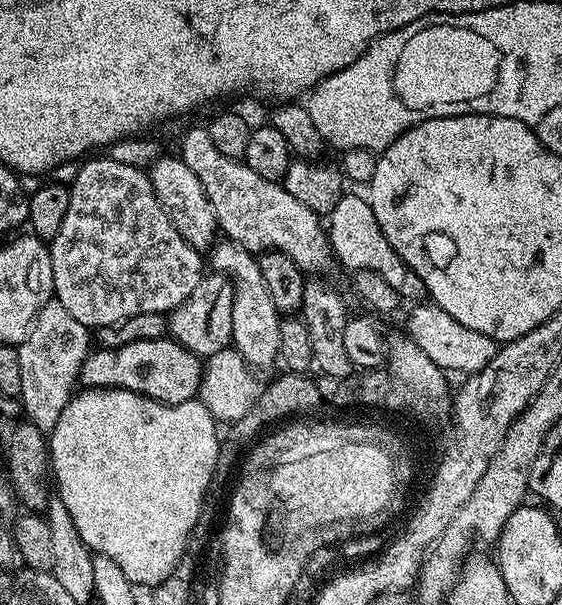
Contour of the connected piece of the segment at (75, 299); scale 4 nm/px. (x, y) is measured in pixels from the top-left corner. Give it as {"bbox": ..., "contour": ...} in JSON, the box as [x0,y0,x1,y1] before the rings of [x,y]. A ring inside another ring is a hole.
{"bbox":[49,156,203,328],"contour":[[[93,156],[78,165],[69,195],[71,204],[67,204],[67,217],[59,228],[59,236],[55,236],[49,246],[49,255],[55,301],[67,308],[80,324],[96,328],[143,312],[168,315],[195,292],[195,284],[199,284],[203,276],[202,255],[191,248],[175,224],[171,224],[145,170],[119,164],[119,160],[111,160],[108,156]]]}

